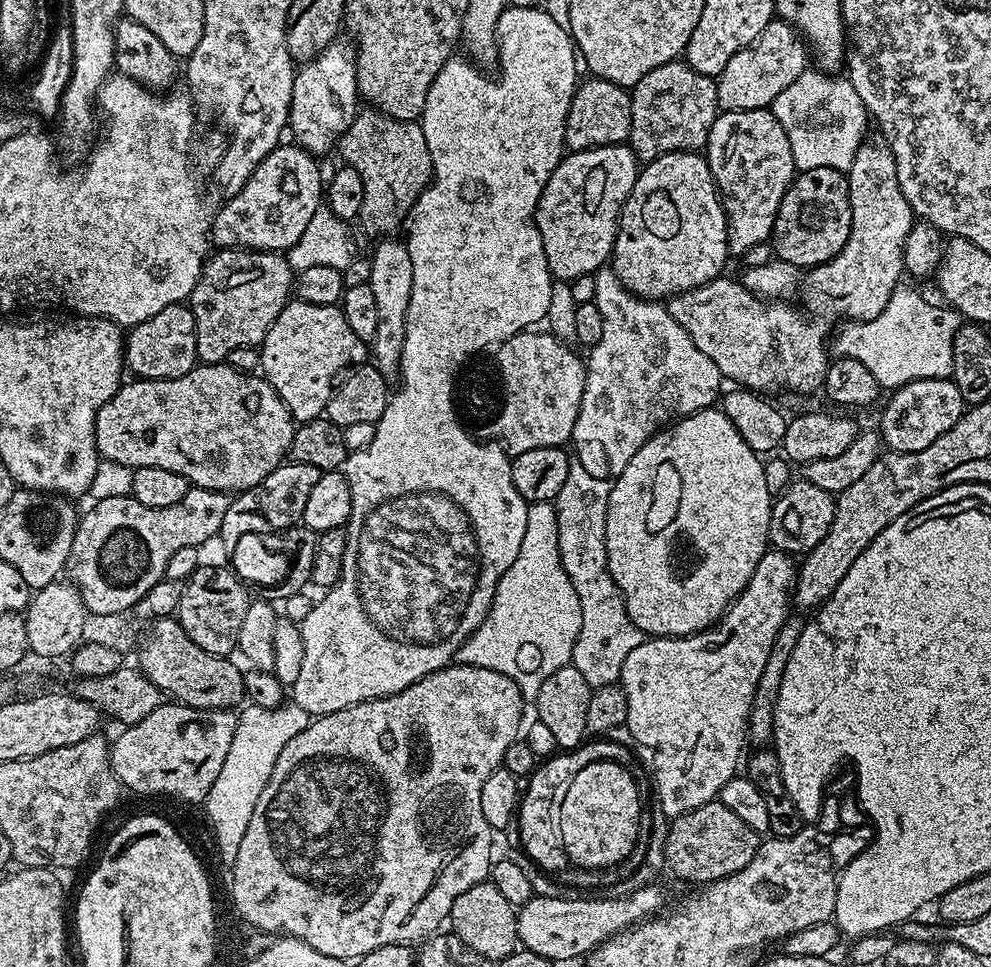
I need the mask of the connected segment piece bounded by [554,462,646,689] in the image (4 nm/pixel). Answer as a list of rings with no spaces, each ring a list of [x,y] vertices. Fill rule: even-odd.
[[[578,462],[569,463],[566,470],[566,482],[562,490],[558,490],[555,498],[556,517],[558,518],[558,550],[562,558],[562,566],[570,578],[570,586],[574,586],[574,594],[578,594],[578,606],[582,606],[582,630],[578,630],[578,638],[574,642],[571,667],[586,678],[589,686],[601,688],[607,684],[615,684],[622,674],[622,662],[630,655],[630,650],[646,639],[644,632],[630,622],[630,614],[626,614],[626,602],[614,582],[606,560],[606,510],[612,489],[612,480],[603,480],[600,474],[586,470]]]

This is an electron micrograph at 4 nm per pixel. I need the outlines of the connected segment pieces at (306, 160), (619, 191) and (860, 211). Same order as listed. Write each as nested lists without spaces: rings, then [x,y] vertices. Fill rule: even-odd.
[[[292,142],[281,143],[250,174],[238,194],[227,197],[224,209],[212,219],[211,243],[217,249],[251,248],[254,252],[278,252],[293,248],[306,234],[310,218],[322,207],[326,184],[320,180],[317,157]]]
[[[627,143],[568,152],[550,174],[536,207],[548,269],[557,281],[571,282],[600,271],[609,263],[620,215],[636,181],[638,161]]]
[[[882,138],[875,139],[865,139],[860,145],[858,154],[854,156],[854,162],[846,174],[852,207],[852,229],[846,238],[846,246],[842,246],[842,250],[833,260],[807,269],[803,277],[804,308],[812,312],[809,316],[791,308],[788,302],[773,302],[763,296],[756,296],[750,289],[745,288],[739,279],[717,278],[709,284],[686,290],[667,301],[666,307],[670,315],[682,326],[682,330],[686,330],[686,334],[690,334],[694,346],[698,346],[698,350],[702,350],[702,354],[706,354],[706,358],[710,358],[710,362],[718,366],[725,381],[733,380],[733,385],[741,389],[751,389],[759,394],[812,392],[815,388],[816,391],[823,389],[830,363],[830,337],[837,327],[836,320],[873,320],[878,314],[882,314],[882,310],[886,310],[886,302],[890,302],[894,290],[901,283],[904,256],[906,260],[906,249],[914,232],[914,213],[910,202],[906,202],[898,186],[898,170],[890,146]]]

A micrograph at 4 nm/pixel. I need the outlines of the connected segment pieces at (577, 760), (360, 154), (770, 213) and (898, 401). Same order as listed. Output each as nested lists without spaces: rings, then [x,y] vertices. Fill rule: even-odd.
[[[592,738],[578,748],[557,751],[543,762],[537,763],[531,776],[527,777],[518,805],[519,847],[542,871],[560,874],[570,864],[562,842],[562,802],[566,798],[566,790],[570,790],[570,782],[574,782],[574,774],[578,774],[582,766],[590,766],[590,762],[599,760],[613,760],[615,764],[631,765],[631,750],[612,739],[616,738]]]
[[[379,110],[357,111],[354,122],[348,127],[338,141],[338,153],[345,165],[354,170],[362,178],[364,193],[362,194],[362,206],[360,207],[359,223],[364,223],[368,232],[373,232],[376,238],[388,238],[401,231],[406,217],[411,213],[416,197],[424,193],[428,183],[432,181],[432,159],[426,142],[426,134],[421,130],[419,123],[414,120],[395,120],[393,116],[387,116]]]
[[[768,108],[721,111],[714,126],[710,126],[706,159],[728,220],[729,253],[736,257],[747,248],[767,245],[774,230],[778,206],[798,175],[790,138],[786,138],[782,122],[778,122]]]
[[[926,378],[903,384],[891,393],[888,405],[880,416],[878,431],[883,443],[893,452],[917,452],[926,450],[930,442],[938,442],[946,430],[950,430],[964,416],[966,405],[958,386],[952,379]]]

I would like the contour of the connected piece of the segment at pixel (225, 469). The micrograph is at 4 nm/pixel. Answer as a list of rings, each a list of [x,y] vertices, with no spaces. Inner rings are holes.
[[[225,362],[223,364],[200,364],[192,368],[190,374],[182,374],[182,378],[174,378],[173,380],[132,378],[129,381],[129,384],[128,381],[121,383],[114,398],[103,404],[96,415],[96,449],[103,459],[113,460],[115,464],[126,464],[133,470],[146,466],[158,466],[161,470],[174,470],[174,474],[182,474],[182,478],[186,478],[189,485],[229,494],[239,494],[258,486],[275,468],[285,463],[297,425],[293,421],[286,402],[282,402],[280,395],[273,390],[272,385],[264,379],[263,375],[239,372],[237,368],[232,368]]]

